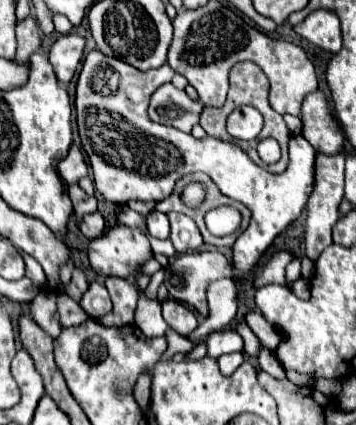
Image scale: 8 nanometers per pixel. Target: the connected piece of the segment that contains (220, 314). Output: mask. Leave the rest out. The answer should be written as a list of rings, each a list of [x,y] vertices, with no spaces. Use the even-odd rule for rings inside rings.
[[[221,279],[209,285],[209,317],[199,325],[191,335],[191,343],[199,343],[201,337],[205,339],[209,333],[225,329],[231,325],[237,313],[237,295],[235,295],[235,283],[233,279]]]

